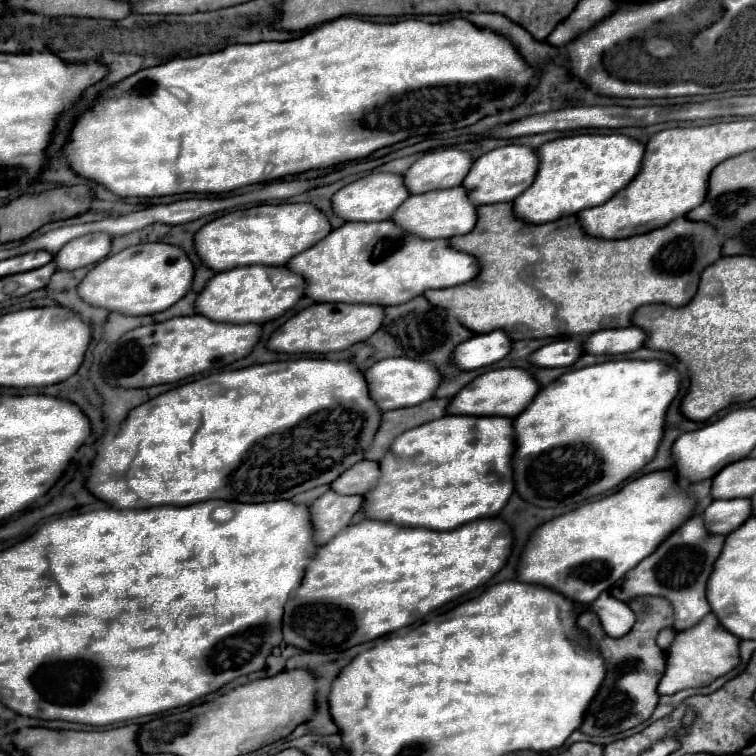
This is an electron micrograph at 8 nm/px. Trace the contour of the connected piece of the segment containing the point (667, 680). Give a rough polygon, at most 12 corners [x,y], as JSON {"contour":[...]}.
{"contour":[[714,614],[676,634],[660,694],[714,682],[740,640]]}

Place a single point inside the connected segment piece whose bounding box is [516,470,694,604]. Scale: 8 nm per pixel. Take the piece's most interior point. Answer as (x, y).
(579, 554)

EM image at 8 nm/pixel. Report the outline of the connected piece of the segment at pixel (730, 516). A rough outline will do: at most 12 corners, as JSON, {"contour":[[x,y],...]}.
{"contour":[[748,498],[714,500],[704,510],[706,530],[730,534],[750,518]]}

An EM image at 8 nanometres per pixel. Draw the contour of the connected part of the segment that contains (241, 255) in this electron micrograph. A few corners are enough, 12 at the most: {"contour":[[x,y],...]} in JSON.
{"contour":[[260,204],[194,234],[212,272],[284,266],[330,234],[312,204]]}

